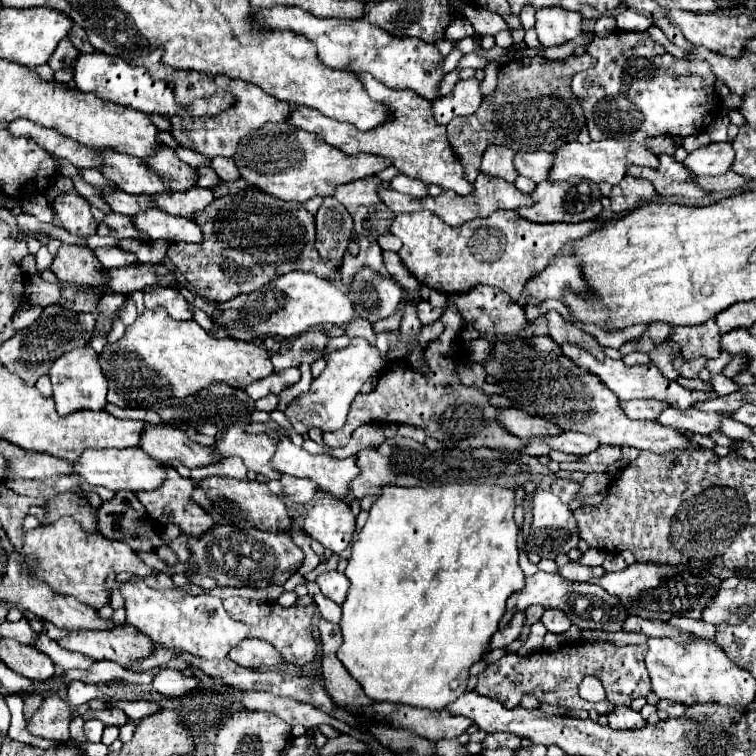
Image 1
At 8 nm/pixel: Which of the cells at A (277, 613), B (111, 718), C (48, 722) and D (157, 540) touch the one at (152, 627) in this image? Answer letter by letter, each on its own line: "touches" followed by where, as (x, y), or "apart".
A: touches (235, 618)
B: apart
C: apart
D: apart

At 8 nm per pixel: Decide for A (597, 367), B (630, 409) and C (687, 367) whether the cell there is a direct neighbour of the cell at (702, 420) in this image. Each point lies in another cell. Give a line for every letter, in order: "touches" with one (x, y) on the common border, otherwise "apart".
A: touches (679, 408)
B: touches (660, 412)
C: apart

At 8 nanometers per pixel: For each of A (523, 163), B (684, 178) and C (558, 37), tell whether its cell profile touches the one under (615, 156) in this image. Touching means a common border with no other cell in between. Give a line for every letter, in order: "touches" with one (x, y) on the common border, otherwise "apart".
A: touches (549, 166)
B: touches (643, 165)
C: apart

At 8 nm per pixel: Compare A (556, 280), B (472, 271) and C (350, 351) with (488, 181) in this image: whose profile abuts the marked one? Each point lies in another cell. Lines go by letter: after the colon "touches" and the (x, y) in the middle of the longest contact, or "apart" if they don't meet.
A: apart
B: touches (477, 218)
C: apart

